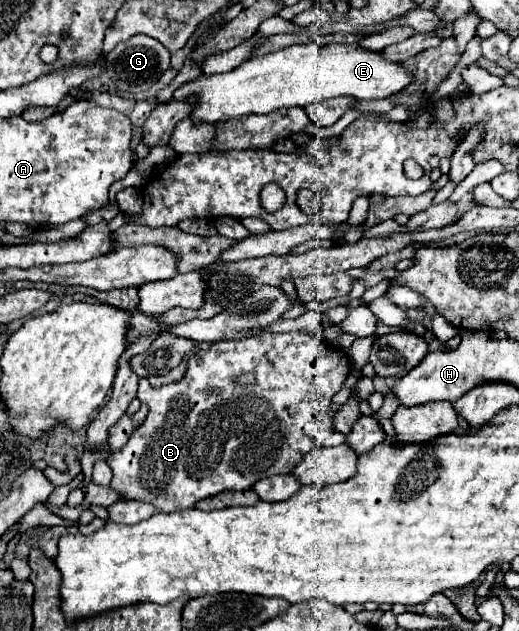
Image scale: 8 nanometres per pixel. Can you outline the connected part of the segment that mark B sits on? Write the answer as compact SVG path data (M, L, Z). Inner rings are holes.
M294 331L294 333L260 333L260 335L254 335L254 337L248 337L248 339L240 339L240 341L218 341L218 343L212 343L212 347L208 351L198 351L188 361L188 371L186 371L186 375L180 381L156 389L156 387L150 387L148 379L140 379L138 399L142 403L150 405L150 413L144 419L144 423L130 435L128 443L118 453L114 453L108 459L108 465L114 469L114 477L112 477L110 487L114 491L118 491L124 499L142 499L146 503L152 503L158 511L172 513L172 511L190 509L200 499L212 497L216 493L250 489L260 479L266 479L266 477L272 477L272 475L290 473L292 467L296 467L304 459L304 455L308 451L318 447L320 439L324 439L326 435L332 433L330 427L332 427L332 417L334 415L330 413L330 401L342 389L348 373L350 373L350 359L346 357L346 353L342 353L340 349L334 349L318 333L304 333L304 331ZM242 373L254 373L256 375L256 385L252 385L252 387L234 385L232 377L234 375L242 375Z

